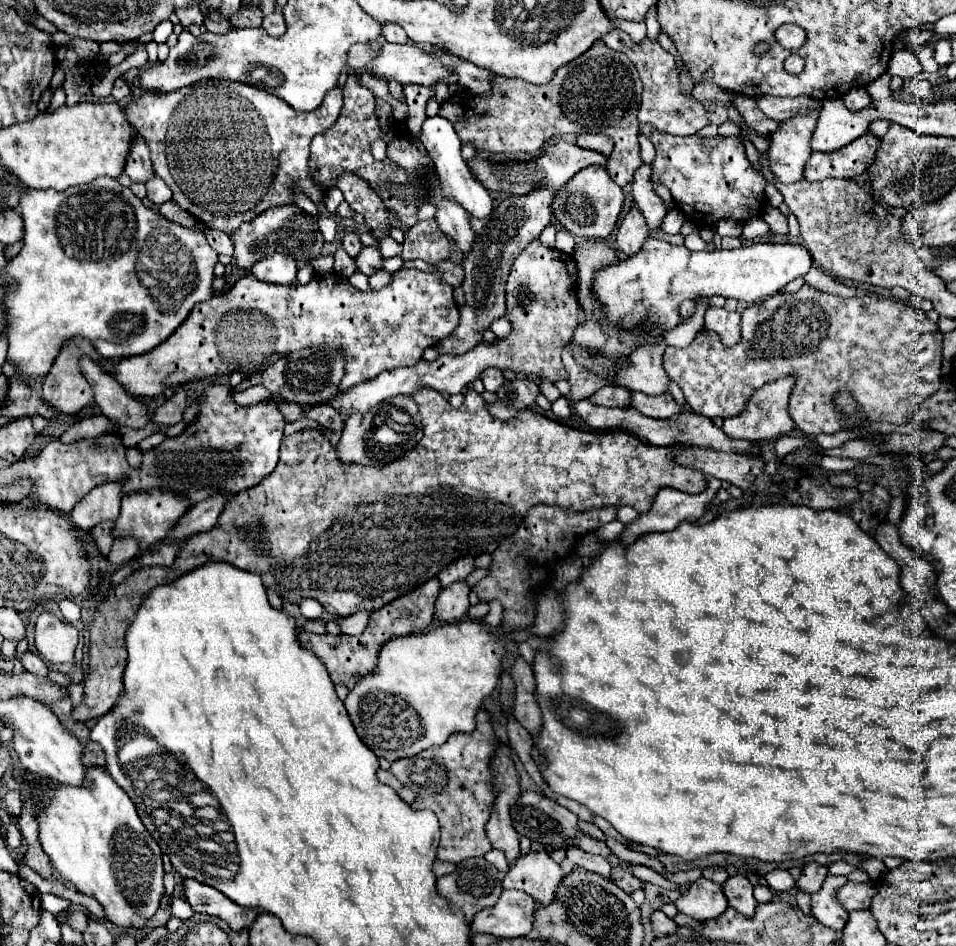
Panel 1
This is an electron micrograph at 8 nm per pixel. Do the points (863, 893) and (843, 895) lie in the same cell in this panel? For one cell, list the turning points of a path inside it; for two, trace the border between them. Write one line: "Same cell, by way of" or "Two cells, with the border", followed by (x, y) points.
Same cell, by way of (844, 894)

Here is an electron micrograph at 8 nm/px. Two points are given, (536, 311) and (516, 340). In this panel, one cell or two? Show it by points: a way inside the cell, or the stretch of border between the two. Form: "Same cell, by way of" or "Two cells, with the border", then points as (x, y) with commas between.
Same cell, by way of (527, 327)

